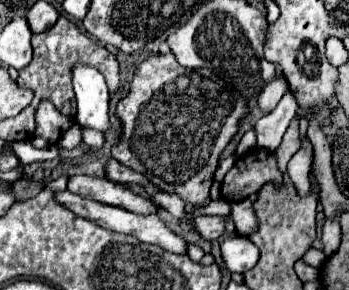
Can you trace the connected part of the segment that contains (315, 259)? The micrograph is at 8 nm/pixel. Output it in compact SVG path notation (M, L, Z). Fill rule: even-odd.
M310 248L302 258L300 258L302 262L306 262L306 264L310 264L310 266L316 266L316 268L320 268L324 262L326 262L326 256L322 254L322 250L316 250L316 248Z

